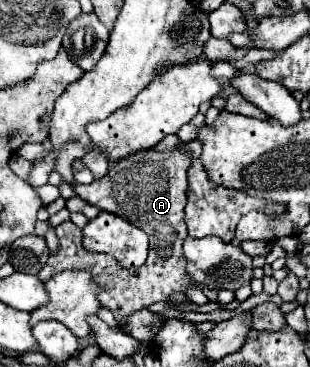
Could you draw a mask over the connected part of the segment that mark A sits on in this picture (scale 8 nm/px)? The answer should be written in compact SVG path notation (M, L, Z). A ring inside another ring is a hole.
M147 149L147 151L137 151L135 155L129 155L129 157L121 159L113 169L107 171L107 175L103 179L95 179L91 185L77 185L75 183L73 189L81 199L85 199L87 203L97 203L99 209L121 215L121 217L127 217L127 221L141 227L149 235L149 241L153 241L151 249L149 249L149 257L147 257L145 265L137 269L124 269L118 265L115 259L111 259L103 253L83 249L81 229L77 225L71 225L71 223L61 223L55 229L55 233L59 237L59 253L51 255L47 265L39 271L39 279L49 281L53 275L57 275L61 271L67 271L67 269L85 269L85 271L93 273L93 277L101 285L109 287L109 291L103 293L99 299L115 315L115 319L121 323L123 333L125 333L123 321L127 321L129 313L147 309L149 305L153 305L157 301L165 301L173 293L187 293L187 289L193 287L191 279L185 271L185 261L183 261L183 253L181 253L181 243L187 237L187 225L185 225L185 219L183 219L183 209L185 209L185 203L187 203L187 165L191 165L191 159L183 151L175 149L175 151L169 151L169 153L161 153L161 151L155 151L155 149Z

